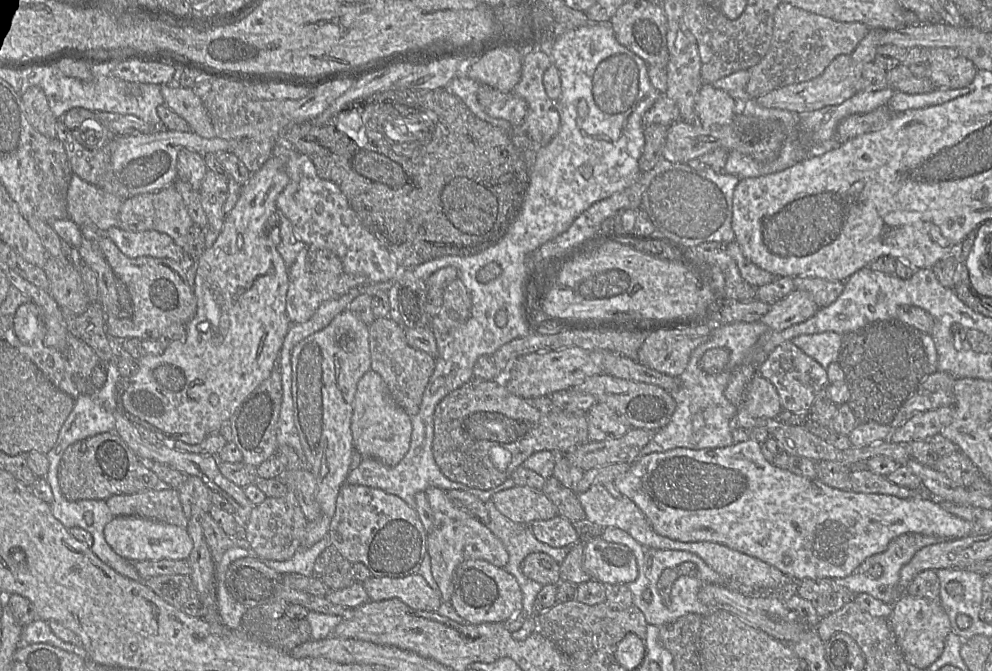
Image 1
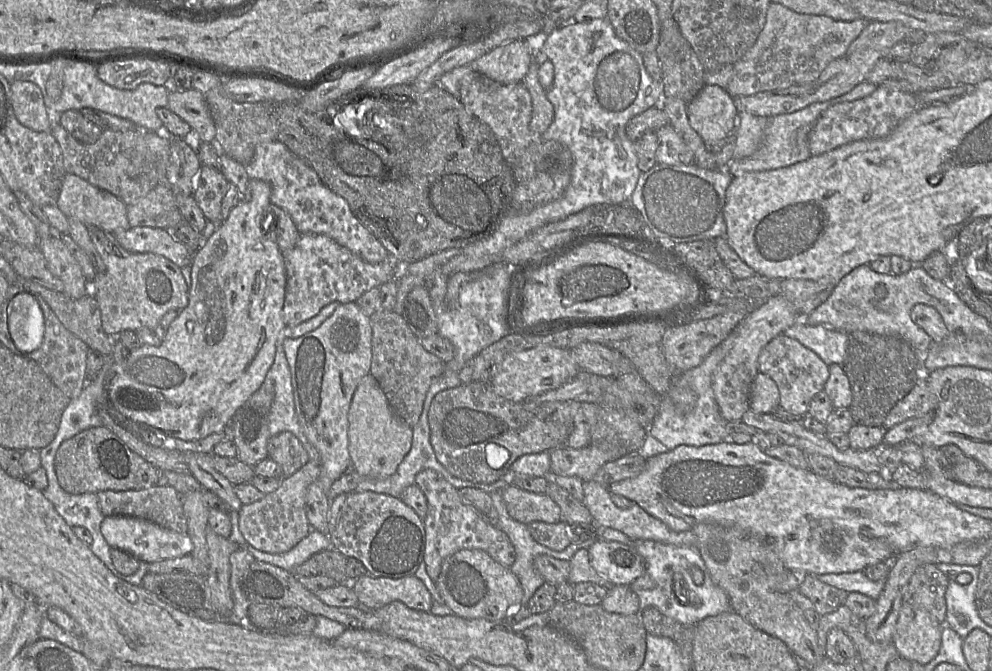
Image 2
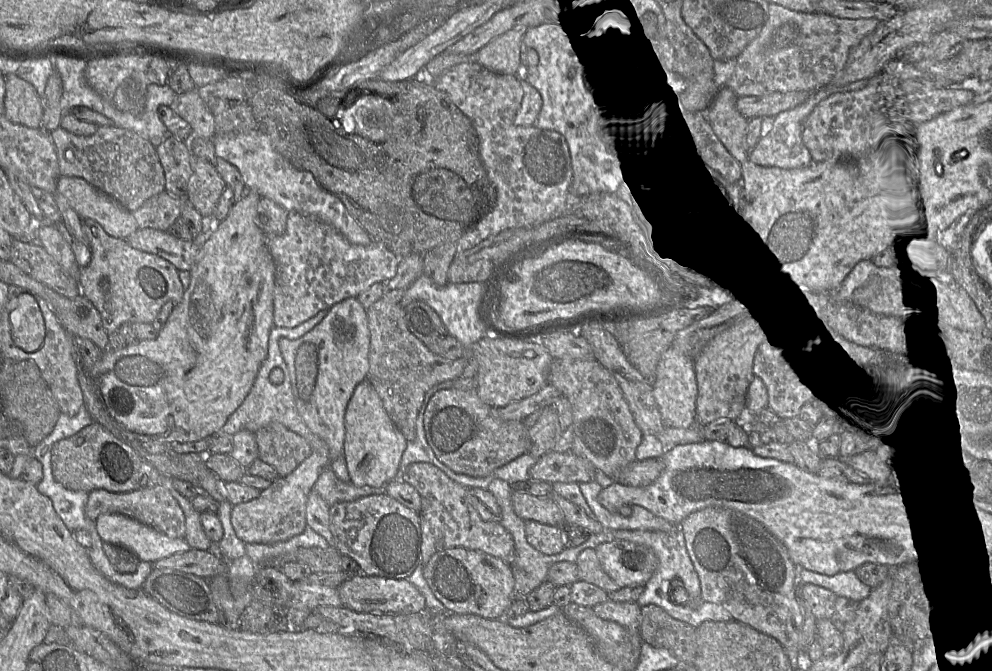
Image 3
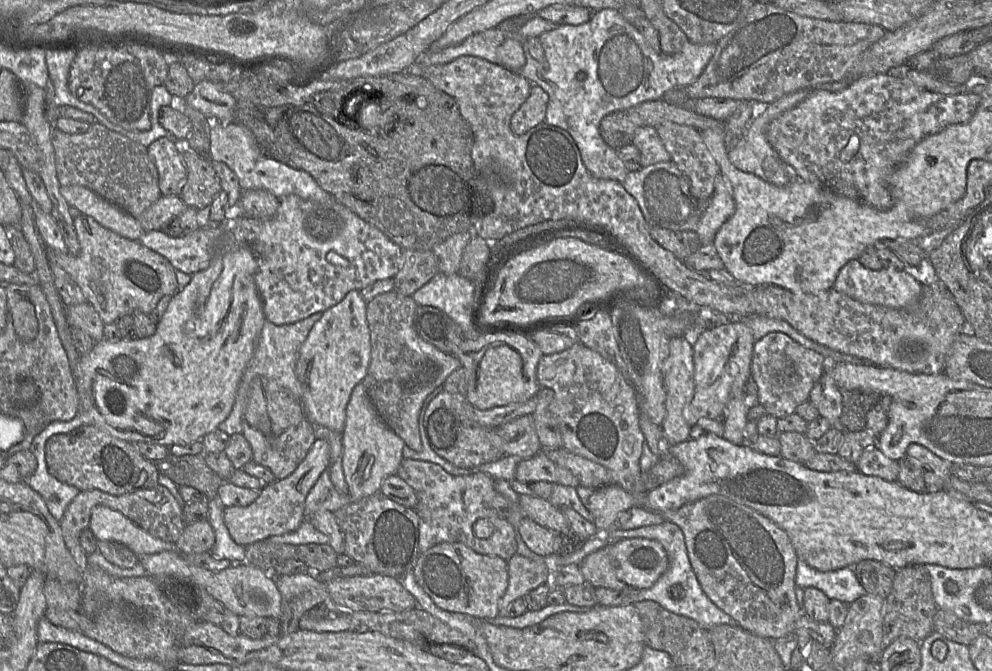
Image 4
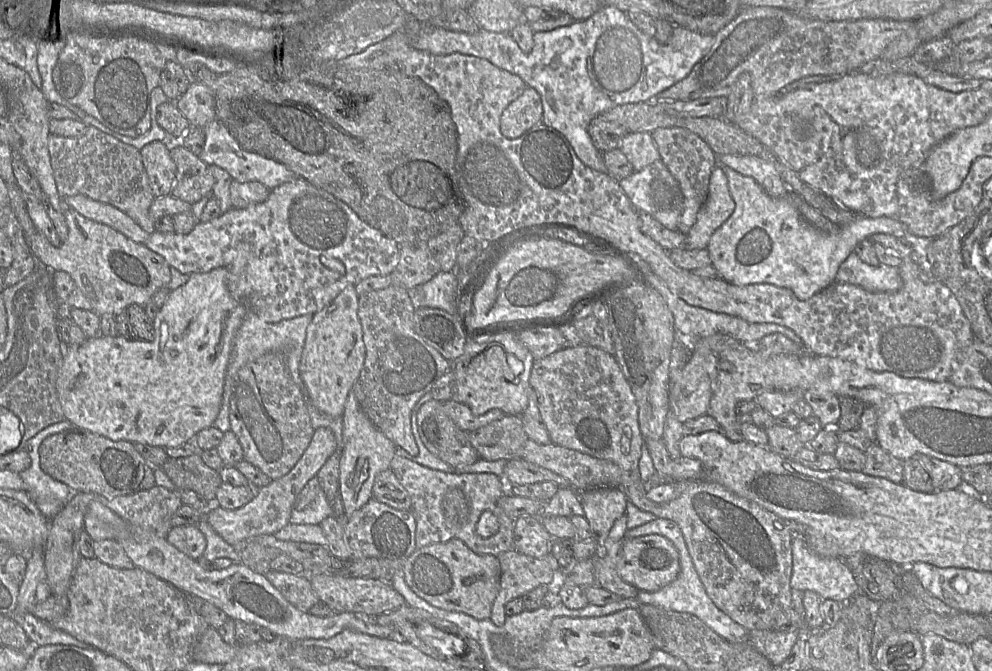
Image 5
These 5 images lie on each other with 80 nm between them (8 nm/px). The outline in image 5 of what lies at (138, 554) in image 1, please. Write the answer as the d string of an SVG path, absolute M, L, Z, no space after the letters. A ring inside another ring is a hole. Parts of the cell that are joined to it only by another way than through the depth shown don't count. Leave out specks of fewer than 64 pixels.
M92 501L89 504L84 530L94 541L124 539L130 536L128 522L98 501Z

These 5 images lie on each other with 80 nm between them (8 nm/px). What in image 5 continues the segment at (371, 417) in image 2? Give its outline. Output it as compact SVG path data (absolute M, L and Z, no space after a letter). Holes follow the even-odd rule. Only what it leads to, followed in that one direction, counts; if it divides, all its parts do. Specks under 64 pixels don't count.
M350 389L343 413L343 447L340 458L339 484L344 514L351 514L372 499L372 488L378 473L390 468L396 445L377 429L361 409Z

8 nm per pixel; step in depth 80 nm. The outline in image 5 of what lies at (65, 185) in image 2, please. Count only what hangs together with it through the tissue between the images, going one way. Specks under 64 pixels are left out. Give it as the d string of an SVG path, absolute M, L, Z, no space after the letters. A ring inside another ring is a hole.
M84 195L69 196L64 200L82 216L115 229L135 243L145 244L149 237L132 218L110 204L92 200Z

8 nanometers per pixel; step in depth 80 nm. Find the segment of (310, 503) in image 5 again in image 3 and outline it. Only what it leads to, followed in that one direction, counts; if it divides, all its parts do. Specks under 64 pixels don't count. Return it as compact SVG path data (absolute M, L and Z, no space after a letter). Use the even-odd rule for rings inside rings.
M326 467L313 486L322 499L331 507L336 503L354 501L364 496L385 494L385 486L356 486L352 482L341 481L334 472Z

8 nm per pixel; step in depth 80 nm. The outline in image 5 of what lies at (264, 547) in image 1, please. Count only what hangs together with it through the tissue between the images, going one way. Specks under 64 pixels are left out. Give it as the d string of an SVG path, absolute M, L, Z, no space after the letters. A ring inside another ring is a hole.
M326 427L314 430L313 437L295 466L284 476L272 480L268 485L255 489L256 496L246 505L238 509L227 510L220 506L211 506L204 517L230 545L235 545L246 538L274 534L289 524L292 507L296 497L307 482L314 478L327 459L337 450L337 442L333 432Z

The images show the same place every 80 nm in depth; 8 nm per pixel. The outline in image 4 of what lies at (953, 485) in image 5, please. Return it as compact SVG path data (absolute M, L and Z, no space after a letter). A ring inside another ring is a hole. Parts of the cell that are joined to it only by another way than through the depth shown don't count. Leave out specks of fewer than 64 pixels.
M911 444L906 456L914 459L921 466L929 492L946 491L953 475L951 464L948 461L941 459L919 444Z

